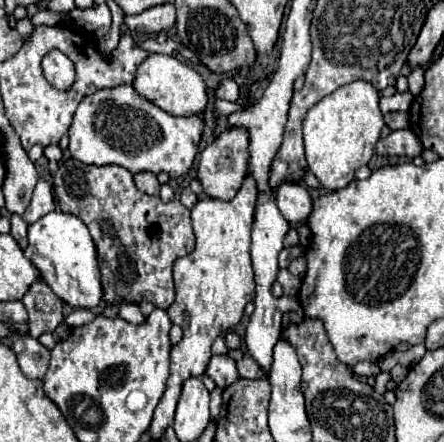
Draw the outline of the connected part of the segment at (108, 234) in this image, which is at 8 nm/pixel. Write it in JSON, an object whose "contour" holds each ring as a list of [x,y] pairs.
{"contour":[[[67,159],[65,163],[59,165],[57,173],[53,175],[53,189],[59,201],[59,207],[65,213],[79,215],[79,219],[83,219],[83,223],[91,231],[91,237],[95,239],[95,245],[99,251],[99,267],[103,275],[105,305],[111,305],[117,301],[139,303],[145,299],[159,309],[169,309],[169,305],[175,301],[171,267],[179,257],[185,257],[195,249],[195,235],[191,227],[189,209],[181,205],[179,199],[163,203],[159,197],[141,193],[135,187],[133,175],[119,165],[97,167],[97,165],[85,165],[77,159]]]}

